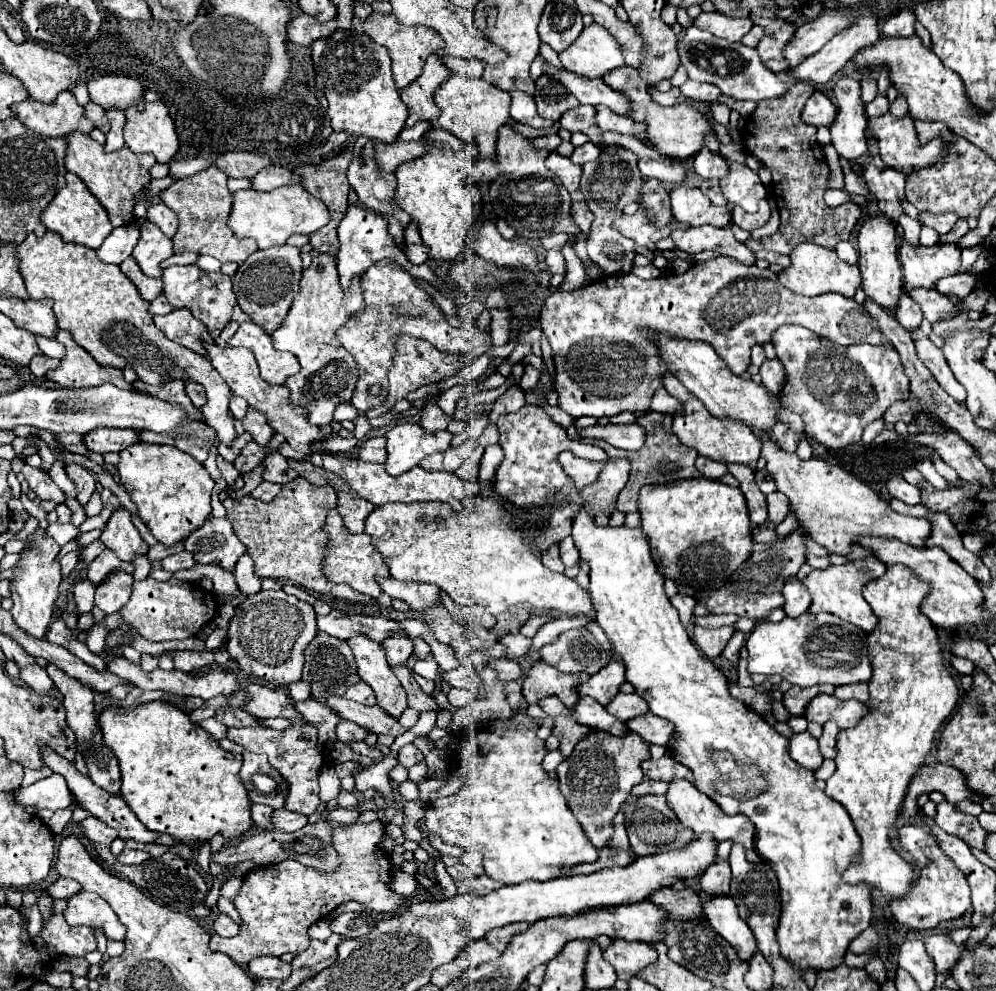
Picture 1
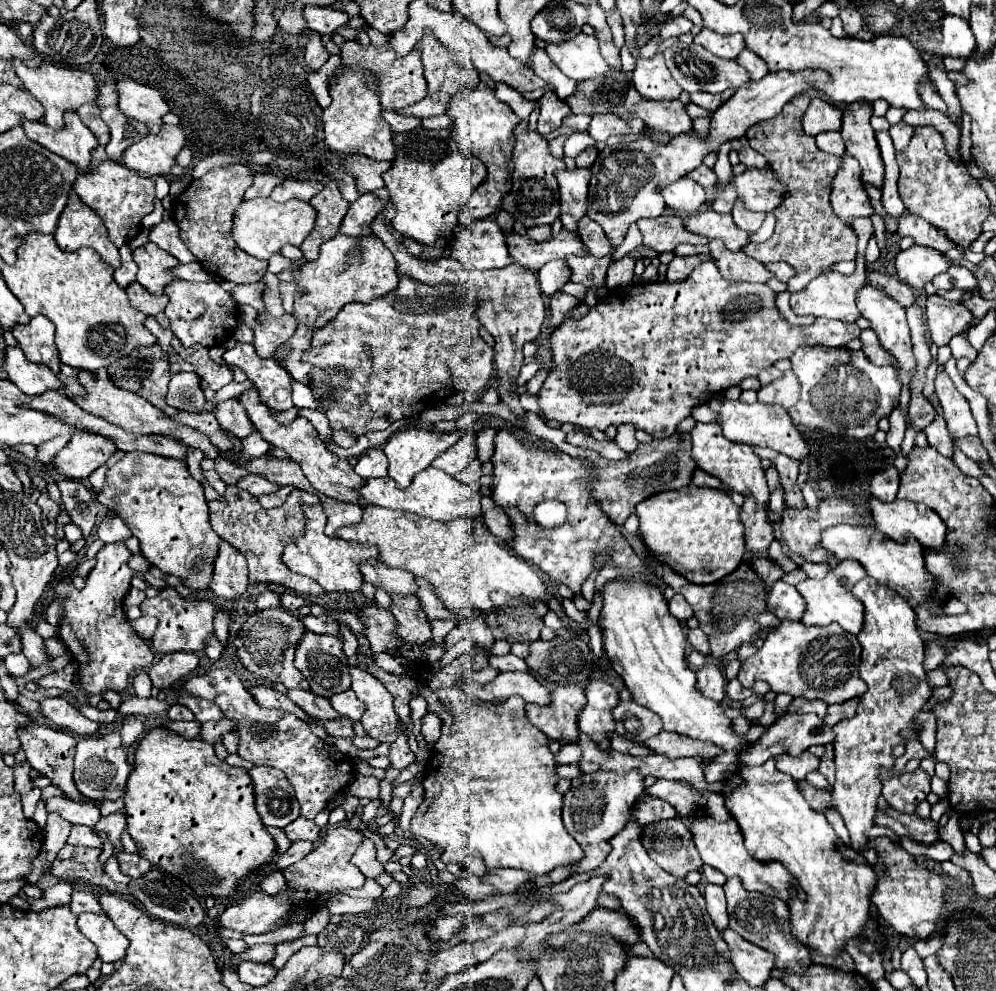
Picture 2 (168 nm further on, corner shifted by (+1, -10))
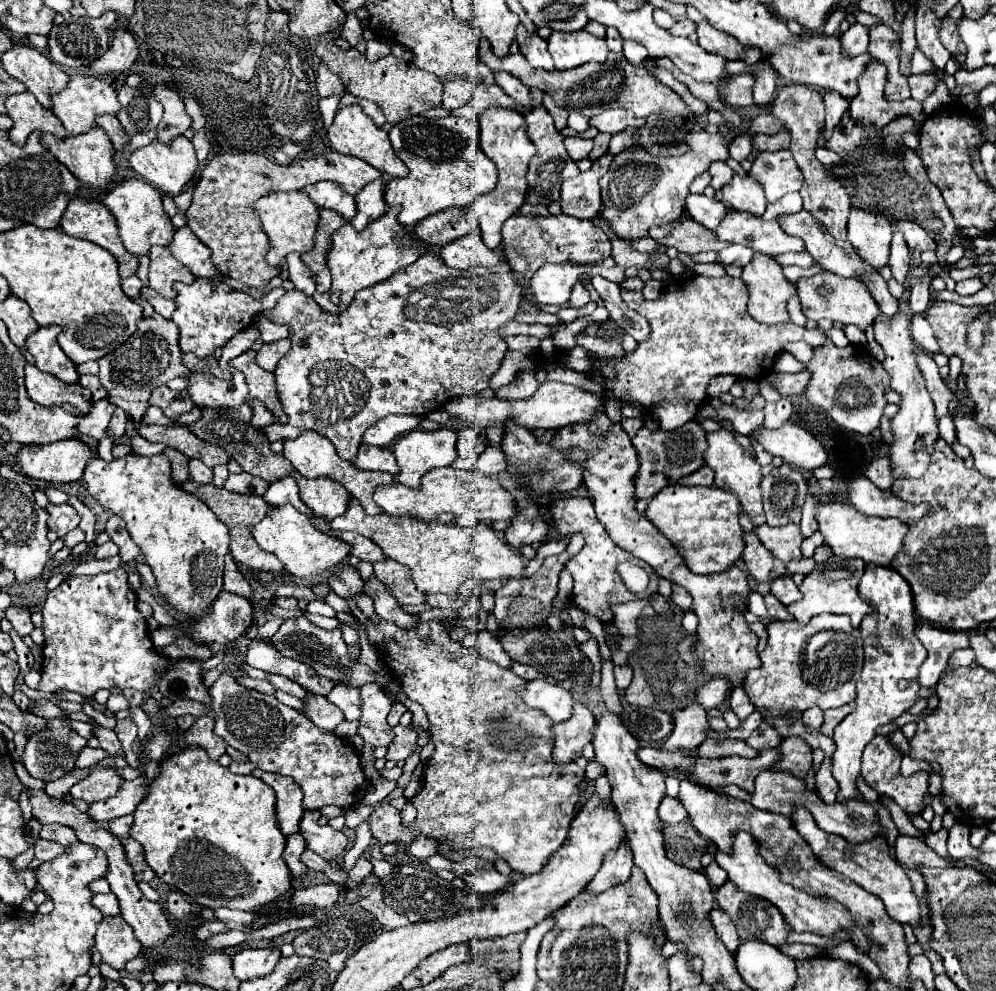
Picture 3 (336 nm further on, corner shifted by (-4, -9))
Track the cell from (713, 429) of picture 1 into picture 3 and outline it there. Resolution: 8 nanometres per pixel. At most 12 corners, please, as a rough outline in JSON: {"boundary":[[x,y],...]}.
{"boundary":[[729,429],[707,433],[715,485],[735,493],[753,525],[765,523],[761,465]]}

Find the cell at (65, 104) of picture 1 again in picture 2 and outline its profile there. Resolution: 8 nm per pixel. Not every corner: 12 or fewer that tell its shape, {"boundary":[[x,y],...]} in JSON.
{"boundary":[[76,112],[64,128],[52,130],[24,120],[30,140],[42,144],[80,170],[88,168],[96,136]]}

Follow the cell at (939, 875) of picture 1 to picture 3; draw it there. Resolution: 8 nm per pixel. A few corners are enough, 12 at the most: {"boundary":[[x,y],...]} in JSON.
{"boundary":[[791,815],[819,863],[877,895],[893,921],[921,923],[921,907],[887,841],[851,845]]}

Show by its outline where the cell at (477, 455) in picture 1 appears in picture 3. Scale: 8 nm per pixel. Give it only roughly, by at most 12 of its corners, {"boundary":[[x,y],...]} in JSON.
{"boundary":[[487,447],[477,459],[477,469],[497,475],[507,467],[501,449]]}

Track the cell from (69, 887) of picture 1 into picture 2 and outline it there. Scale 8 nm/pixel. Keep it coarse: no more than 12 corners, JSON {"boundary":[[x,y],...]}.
{"boundary":[[72,892],[70,910],[102,912],[98,898],[88,892]]}

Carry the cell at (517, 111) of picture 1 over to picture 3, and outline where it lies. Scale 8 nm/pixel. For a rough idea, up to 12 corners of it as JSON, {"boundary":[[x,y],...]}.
{"boundary":[[493,73],[495,83],[517,103],[529,105],[531,95],[517,77]]}

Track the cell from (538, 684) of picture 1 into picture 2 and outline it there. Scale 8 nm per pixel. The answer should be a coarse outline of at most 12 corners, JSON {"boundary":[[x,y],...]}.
{"boundary":[[560,686],[526,716],[548,738],[572,742],[586,696]]}

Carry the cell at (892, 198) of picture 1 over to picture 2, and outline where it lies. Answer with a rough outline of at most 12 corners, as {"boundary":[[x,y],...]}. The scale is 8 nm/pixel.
{"boundary":[[872,106],[844,110],[846,150],[864,168],[864,182],[882,190],[884,166],[870,126]]}

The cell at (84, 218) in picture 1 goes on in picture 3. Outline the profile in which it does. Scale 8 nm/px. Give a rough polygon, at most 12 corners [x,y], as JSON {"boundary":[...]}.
{"boundary":[[73,199],[61,229],[107,249],[121,279],[137,273],[111,211],[97,201]]}

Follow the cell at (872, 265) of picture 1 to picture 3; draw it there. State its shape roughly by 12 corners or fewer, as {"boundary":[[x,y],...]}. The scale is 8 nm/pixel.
{"boundary":[[879,315],[875,339],[901,395],[893,477],[917,479],[939,439],[907,315]]}

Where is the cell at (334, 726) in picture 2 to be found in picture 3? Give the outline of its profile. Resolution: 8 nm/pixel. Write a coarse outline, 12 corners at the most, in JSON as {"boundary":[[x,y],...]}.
{"boundary":[[307,693],[303,713],[325,731],[343,721],[339,707]]}

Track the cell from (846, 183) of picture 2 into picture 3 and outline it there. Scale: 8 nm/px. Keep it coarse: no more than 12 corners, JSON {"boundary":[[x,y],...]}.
{"boundary":[[853,207],[847,239],[875,271],[889,261],[885,217]]}

